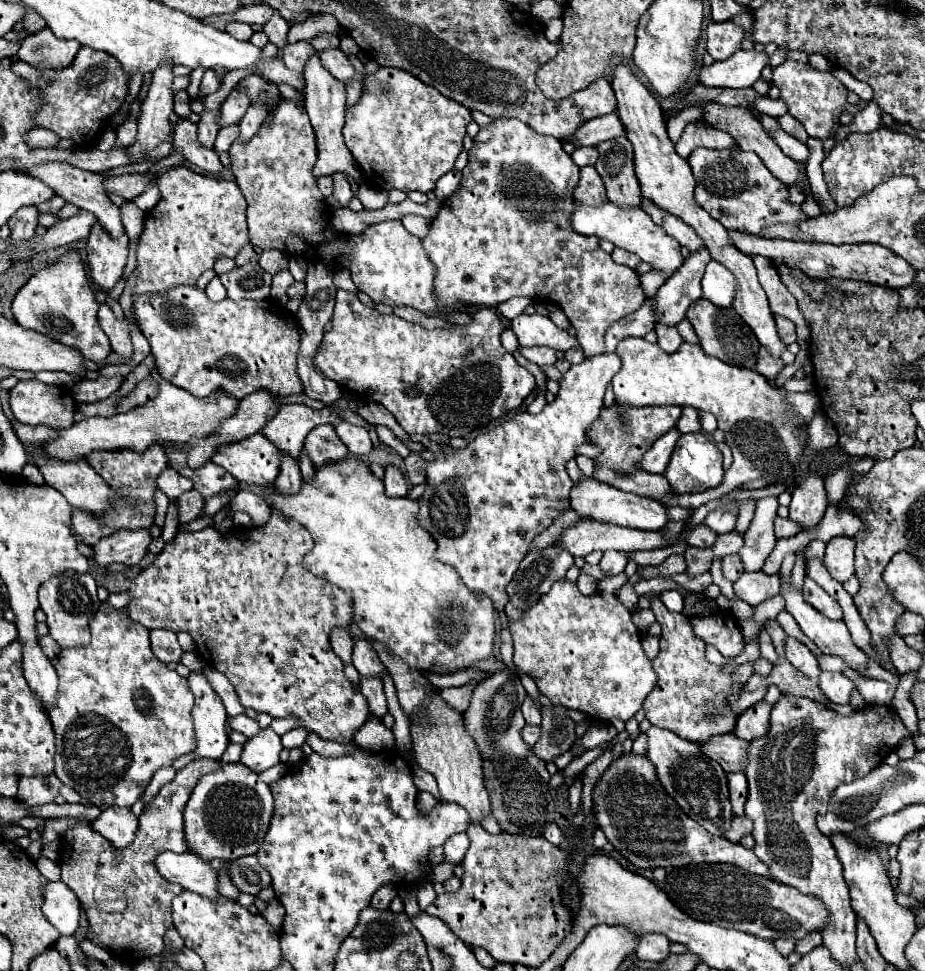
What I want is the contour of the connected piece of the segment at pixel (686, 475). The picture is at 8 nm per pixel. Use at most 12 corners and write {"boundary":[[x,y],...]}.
{"boundary":[[703,433],[681,435],[665,477],[675,493],[723,481],[723,455]]}

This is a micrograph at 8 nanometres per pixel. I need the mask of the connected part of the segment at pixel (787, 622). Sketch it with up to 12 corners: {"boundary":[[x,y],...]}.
{"boundary":[[786,610],[776,619],[789,637],[807,645],[813,655],[821,655],[819,647],[801,631]]}

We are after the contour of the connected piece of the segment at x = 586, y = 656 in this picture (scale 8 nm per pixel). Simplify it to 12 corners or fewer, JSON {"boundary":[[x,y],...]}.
{"boundary":[[561,579],[509,621],[553,705],[627,721],[655,687],[631,613]]}

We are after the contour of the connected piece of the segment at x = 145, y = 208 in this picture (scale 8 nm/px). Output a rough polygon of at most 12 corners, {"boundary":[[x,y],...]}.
{"boundary":[[158,186],[151,187],[133,202],[149,213],[159,202]]}

